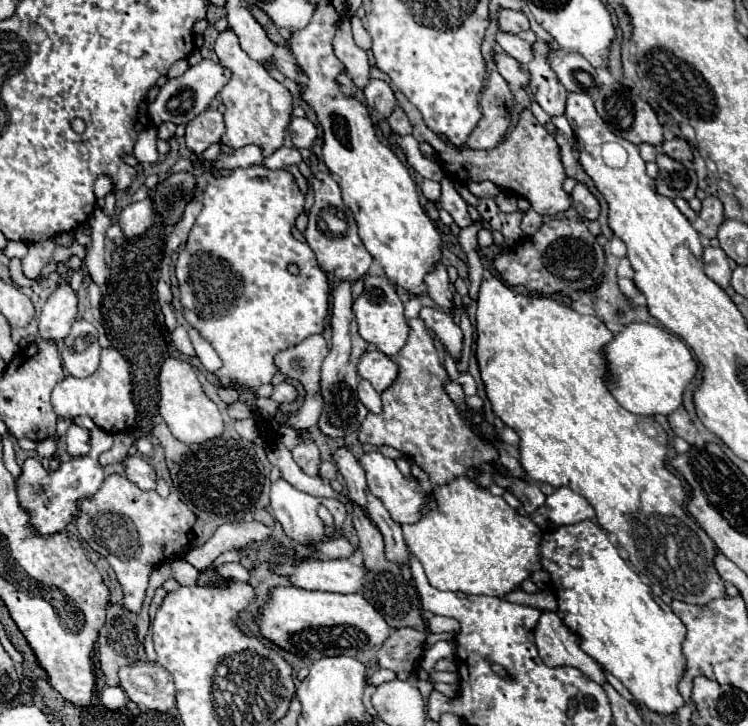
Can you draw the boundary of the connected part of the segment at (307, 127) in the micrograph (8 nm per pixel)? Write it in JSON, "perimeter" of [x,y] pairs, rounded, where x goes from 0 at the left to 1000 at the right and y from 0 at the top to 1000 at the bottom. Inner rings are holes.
{"perimeter":[[[390,163],[388,171],[385,171],[385,182],[388,182],[388,190],[390,190],[390,198],[401,207],[401,204],[414,204],[417,196],[422,193],[422,174],[409,165],[409,163]]]}

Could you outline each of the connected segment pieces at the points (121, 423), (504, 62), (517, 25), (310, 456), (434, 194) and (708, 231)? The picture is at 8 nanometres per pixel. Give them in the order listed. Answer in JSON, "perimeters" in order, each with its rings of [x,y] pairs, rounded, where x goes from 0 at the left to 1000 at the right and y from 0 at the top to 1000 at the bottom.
{"perimeters":[[[[139,479],[134,490],[131,510],[118,521],[86,521],[72,532],[70,562],[78,573],[118,573],[123,581],[147,595],[174,595],[179,581],[184,581],[184,567],[176,554],[176,521],[166,490],[152,479]]],[[[658,72],[658,83],[666,91],[666,102],[671,102],[671,107],[684,118],[684,121],[698,121],[709,113],[709,99],[690,85],[687,80],[682,80],[674,72]]],[[[668,11],[666,14],[666,36],[674,44],[684,44],[684,47],[693,47],[695,41],[706,41],[709,39],[706,25],[698,17],[679,14],[679,11]]],[[[409,603],[404,612],[398,612],[393,617],[393,631],[396,631],[396,639],[409,650],[409,653],[417,653],[422,656],[425,653],[425,642],[428,642],[428,623],[425,623],[425,614]]],[[[567,248],[564,251],[564,267],[567,267],[570,275],[586,278],[586,273],[588,273],[588,253],[578,251],[578,248]]],[[[944,270],[939,275],[939,289],[933,292],[933,298],[944,306],[944,314],[936,317],[936,322],[941,328],[955,328],[960,320],[960,311],[968,303],[968,289],[965,289],[965,278],[957,270]]]]}

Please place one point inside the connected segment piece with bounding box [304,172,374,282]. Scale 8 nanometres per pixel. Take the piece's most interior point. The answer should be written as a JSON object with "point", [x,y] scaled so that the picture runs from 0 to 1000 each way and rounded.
{"point":[459,351]}

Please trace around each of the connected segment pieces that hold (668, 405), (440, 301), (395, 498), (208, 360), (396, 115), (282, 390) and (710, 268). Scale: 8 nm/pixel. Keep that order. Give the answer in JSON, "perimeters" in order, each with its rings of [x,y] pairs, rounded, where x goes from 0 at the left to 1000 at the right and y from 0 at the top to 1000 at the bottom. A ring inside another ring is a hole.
{"perimeters":[[[[845,444],[840,449],[834,449],[834,455],[829,460],[824,460],[807,477],[805,490],[813,504],[813,515],[807,518],[810,534],[840,567],[853,570],[853,573],[877,573],[877,570],[893,573],[893,570],[898,570],[904,562],[909,562],[912,540],[914,540],[917,529],[925,526],[925,521],[930,515],[930,496],[925,493],[920,477],[906,463],[901,463],[880,449],[861,446],[861,444]]],[[[591,361],[580,364],[575,377],[567,383],[570,388],[570,405],[588,421],[588,424],[602,424],[604,421],[604,394],[599,388],[599,375]]],[[[492,623],[481,631],[481,639],[489,650],[489,664],[492,664],[492,675],[516,697],[516,702],[521,705],[521,711],[527,713],[527,719],[537,722],[553,722],[561,713],[561,700],[570,694],[572,689],[572,678],[567,678],[567,672],[559,667],[556,658],[540,658],[535,653],[535,647],[529,645],[529,636],[511,628],[508,623]]],[[[254,452],[251,457],[254,457],[254,468],[257,468],[257,474],[259,474],[262,490],[267,493],[270,504],[273,504],[278,512],[289,512],[289,510],[297,504],[297,499],[294,499],[291,488],[286,485],[286,479],[283,479],[275,468],[270,468],[267,460],[265,460],[259,452]]],[[[529,149],[529,152],[524,154],[524,160],[519,163],[519,171],[521,171],[524,182],[529,182],[529,185],[535,185],[535,187],[551,185],[551,174],[548,174],[543,157],[540,157],[535,149]]],[[[378,526],[366,534],[361,548],[364,548],[366,554],[372,555],[389,555],[396,551],[397,545],[397,537],[390,534],[390,532],[385,532],[384,528]]],[[[944,339],[939,358],[941,358],[941,375],[944,375],[944,380],[952,383],[963,397],[973,397],[979,369],[976,369],[976,361],[973,361],[971,350],[963,342]]]]}

